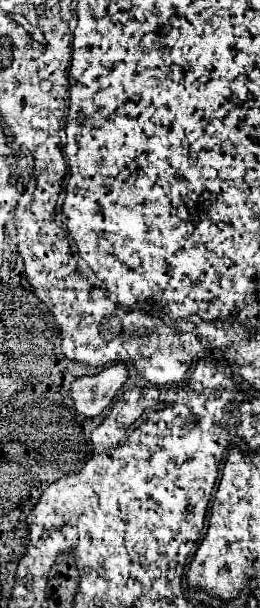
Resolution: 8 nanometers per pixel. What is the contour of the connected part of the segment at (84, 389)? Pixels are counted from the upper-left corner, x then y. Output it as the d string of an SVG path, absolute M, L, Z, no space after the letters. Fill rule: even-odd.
M115 364L105 368L99 374L83 376L73 382L71 398L75 408L83 416L99 416L105 408L109 408L121 390L121 386L129 380L129 372L125 364Z

